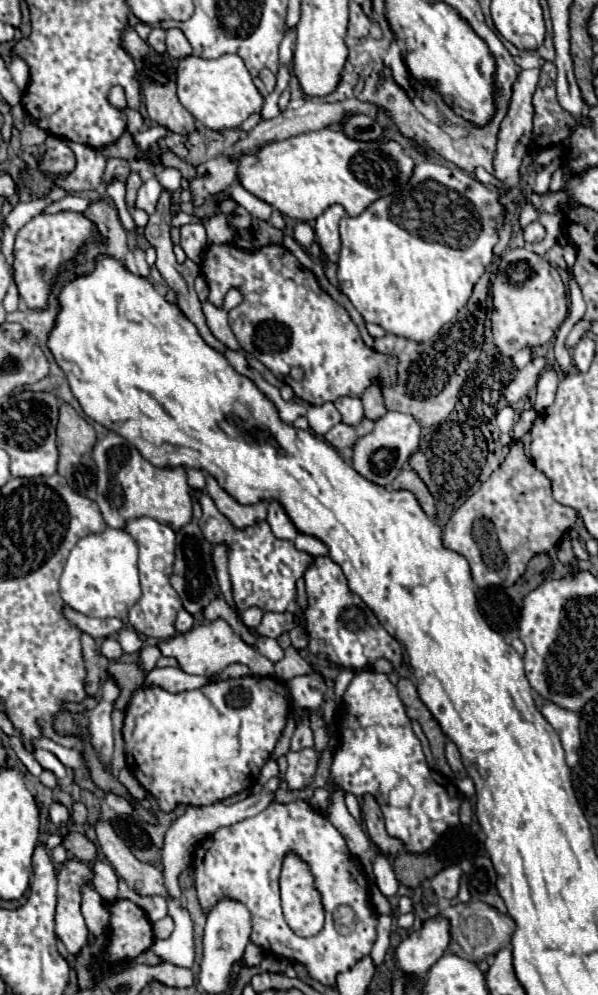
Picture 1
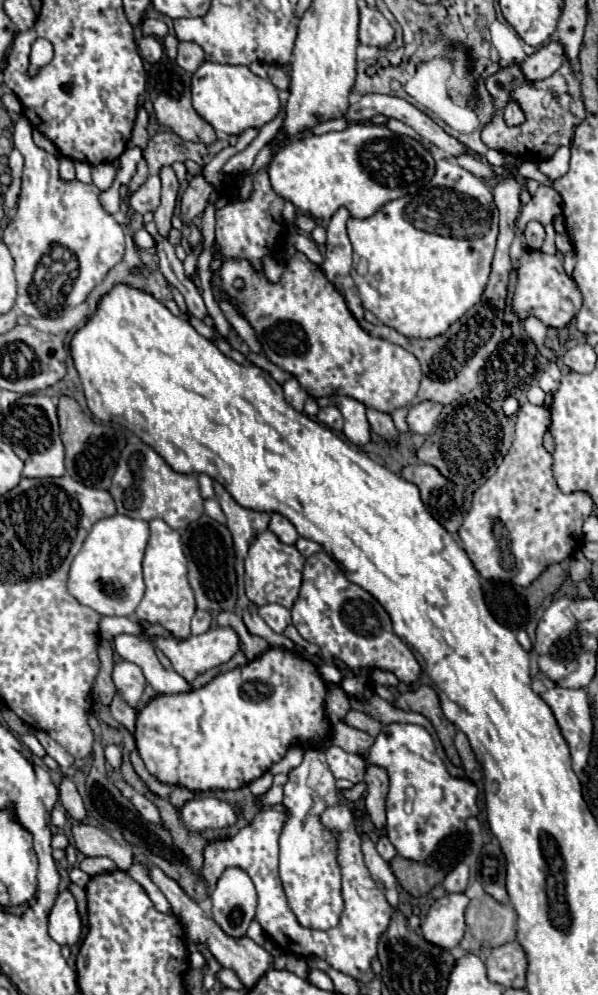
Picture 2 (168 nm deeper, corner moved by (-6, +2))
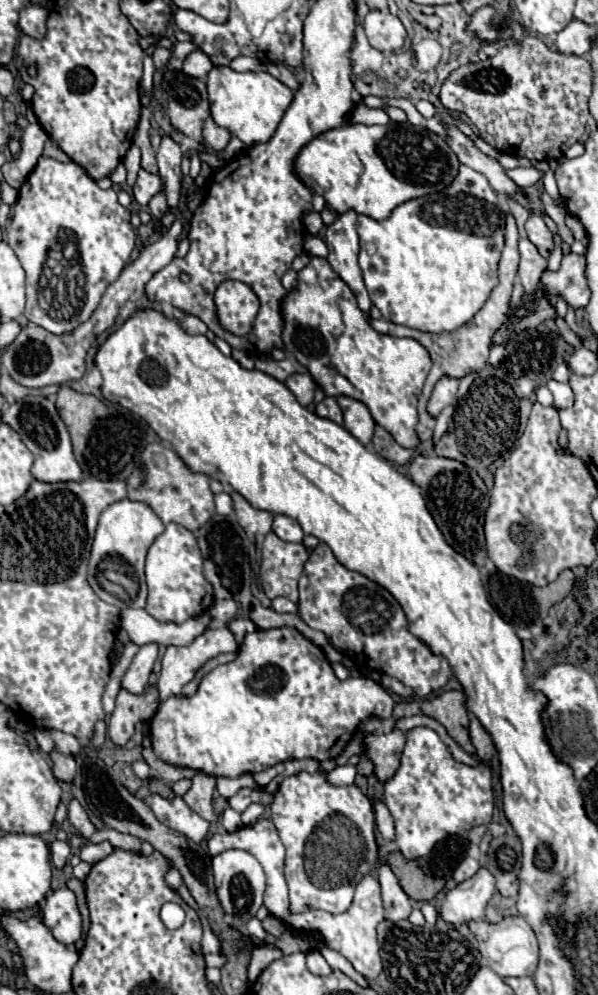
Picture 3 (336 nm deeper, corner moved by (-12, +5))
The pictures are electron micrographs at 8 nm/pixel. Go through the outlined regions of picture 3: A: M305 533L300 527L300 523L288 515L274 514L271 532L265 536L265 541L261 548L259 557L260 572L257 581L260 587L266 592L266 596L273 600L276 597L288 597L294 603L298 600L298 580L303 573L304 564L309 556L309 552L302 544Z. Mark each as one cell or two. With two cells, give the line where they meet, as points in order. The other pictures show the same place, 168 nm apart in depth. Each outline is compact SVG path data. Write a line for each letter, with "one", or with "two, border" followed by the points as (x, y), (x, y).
A: two, border (271, 532), (283, 540), (301, 543)

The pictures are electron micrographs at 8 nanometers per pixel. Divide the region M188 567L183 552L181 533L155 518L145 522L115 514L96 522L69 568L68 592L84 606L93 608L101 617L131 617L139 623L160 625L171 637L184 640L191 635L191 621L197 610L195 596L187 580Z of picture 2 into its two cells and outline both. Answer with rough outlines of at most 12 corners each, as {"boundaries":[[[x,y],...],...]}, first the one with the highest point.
{"boundaries":[[[96,522],[68,592],[101,617],[131,617],[145,594],[149,522]],[[149,520],[134,618],[191,635],[197,606],[181,533]]]}

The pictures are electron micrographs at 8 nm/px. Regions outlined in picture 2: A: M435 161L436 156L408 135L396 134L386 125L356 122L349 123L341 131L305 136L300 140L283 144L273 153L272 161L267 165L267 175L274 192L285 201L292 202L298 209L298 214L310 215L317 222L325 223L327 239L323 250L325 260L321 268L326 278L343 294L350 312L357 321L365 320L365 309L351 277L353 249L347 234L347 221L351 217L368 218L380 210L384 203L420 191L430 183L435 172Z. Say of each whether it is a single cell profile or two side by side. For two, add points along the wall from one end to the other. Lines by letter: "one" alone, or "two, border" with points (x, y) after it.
A: two, border (351, 216), (341, 206), (325, 223)

